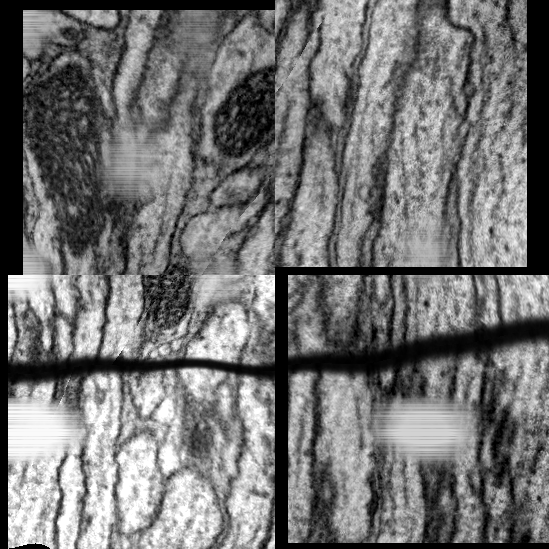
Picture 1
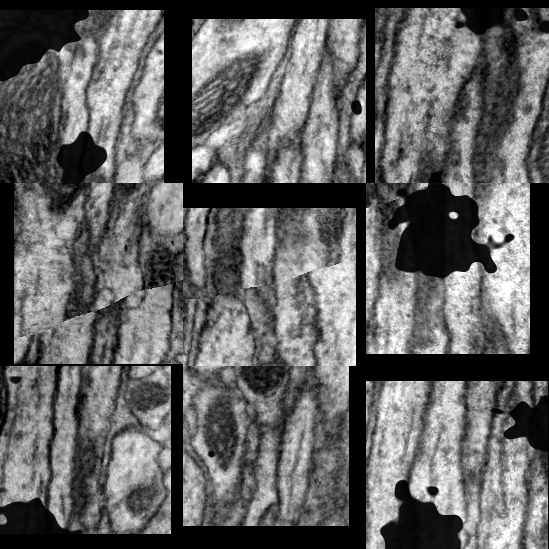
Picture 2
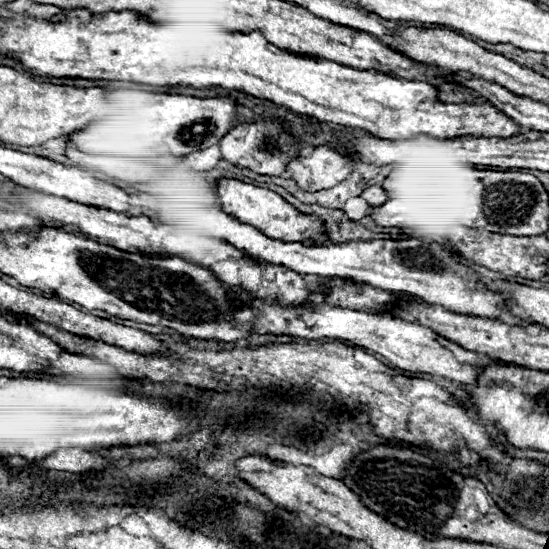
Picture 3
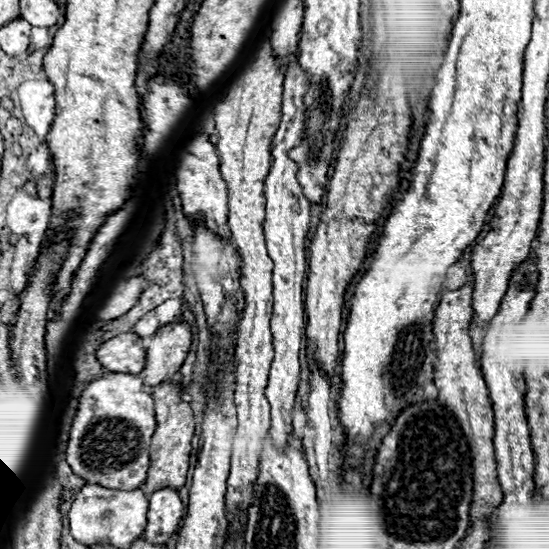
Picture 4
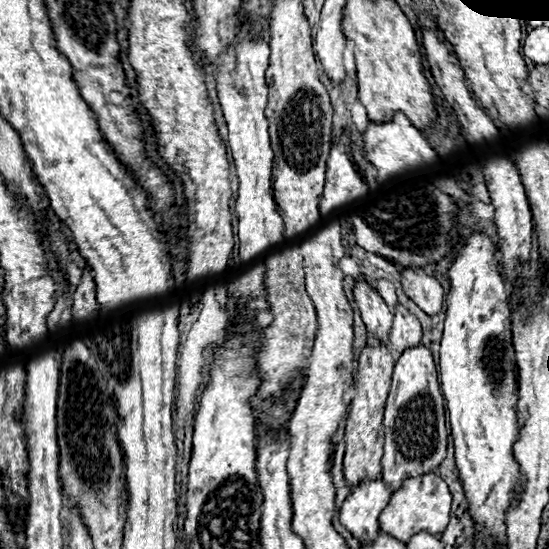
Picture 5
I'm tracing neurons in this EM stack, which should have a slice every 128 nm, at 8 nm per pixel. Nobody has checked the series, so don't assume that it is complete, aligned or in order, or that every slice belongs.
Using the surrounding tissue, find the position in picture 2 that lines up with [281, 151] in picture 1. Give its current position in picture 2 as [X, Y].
[275, 162]

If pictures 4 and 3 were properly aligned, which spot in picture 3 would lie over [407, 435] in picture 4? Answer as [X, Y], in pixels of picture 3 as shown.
[366, 462]

